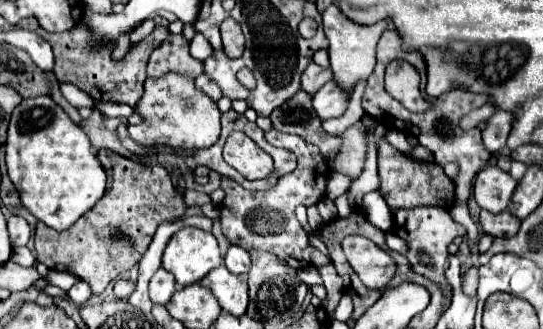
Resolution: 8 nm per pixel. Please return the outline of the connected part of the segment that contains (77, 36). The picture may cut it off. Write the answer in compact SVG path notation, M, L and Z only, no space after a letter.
M23 19L17 27L39 33L51 45L53 55L55 55L53 73L55 73L59 83L73 83L81 91L85 91L89 97L93 97L95 101L117 101L117 103L127 103L131 107L143 95L143 83L147 79L145 67L147 67L147 59L149 59L151 51L155 47L159 47L169 37L169 31L165 27L155 27L153 33L149 37L145 37L145 41L141 41L129 49L125 59L113 61L111 59L111 47L105 47L105 45L95 47L91 43L89 31L83 25L75 25L73 29L65 31L65 33L57 33L57 35L41 29L41 25L35 19Z

